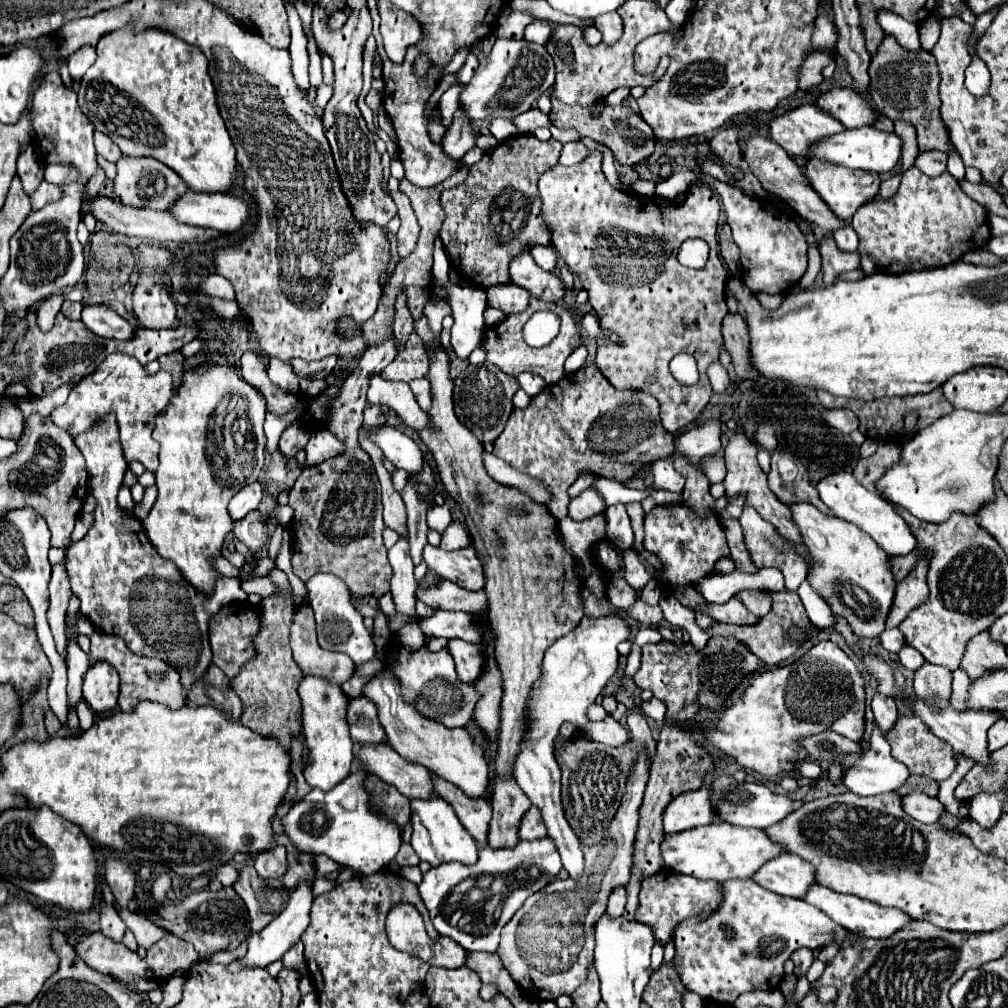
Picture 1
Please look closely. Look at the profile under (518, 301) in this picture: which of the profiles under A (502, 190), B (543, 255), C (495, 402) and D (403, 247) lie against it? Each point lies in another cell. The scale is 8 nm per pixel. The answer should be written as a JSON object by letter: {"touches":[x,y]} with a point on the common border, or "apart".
{"A":{"touches":[496,283]},"B":"apart","C":"apart","D":"apart"}

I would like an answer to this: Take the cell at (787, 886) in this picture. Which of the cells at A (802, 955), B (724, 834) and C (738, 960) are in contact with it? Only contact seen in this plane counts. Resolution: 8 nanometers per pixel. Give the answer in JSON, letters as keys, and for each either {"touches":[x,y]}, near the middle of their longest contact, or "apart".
{"A":"apart","B":{"touches":[764,861]},"C":{"touches":[774,892]}}

